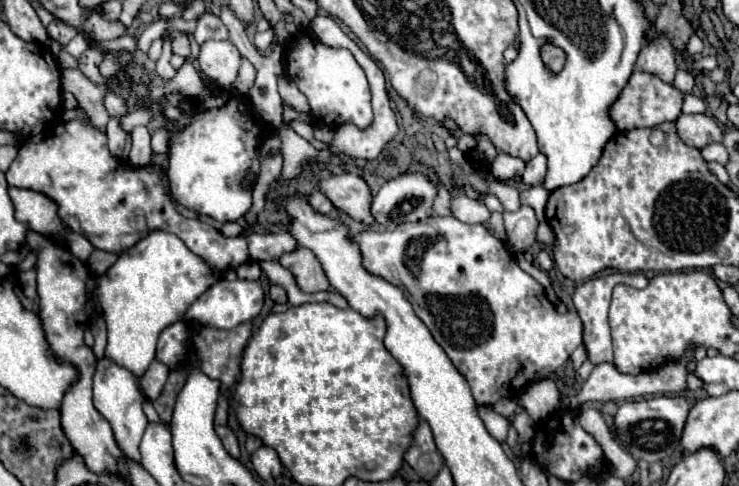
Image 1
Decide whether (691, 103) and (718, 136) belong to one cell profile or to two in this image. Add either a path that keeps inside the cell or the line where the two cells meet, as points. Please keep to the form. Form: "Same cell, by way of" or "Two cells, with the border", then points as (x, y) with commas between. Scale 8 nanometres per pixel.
Two cells, with the border (683, 113), (689, 115), (708, 113)

